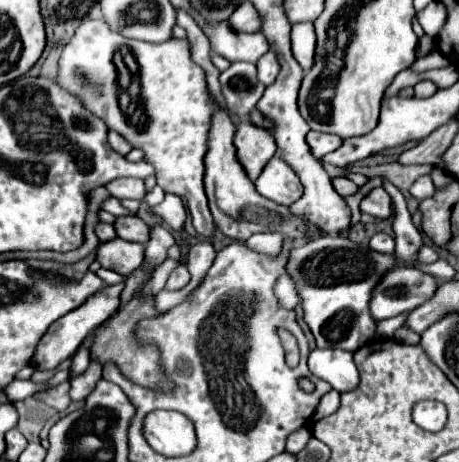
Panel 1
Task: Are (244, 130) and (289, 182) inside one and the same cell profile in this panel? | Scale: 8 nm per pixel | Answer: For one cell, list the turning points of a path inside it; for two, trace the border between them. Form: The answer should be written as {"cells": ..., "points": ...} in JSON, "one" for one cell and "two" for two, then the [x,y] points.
{"cells":"two","points":[[254,181],[258,178],[260,171],[263,171],[263,168],[267,165],[267,162],[269,162],[269,160],[271,160],[271,158],[277,154]]}

